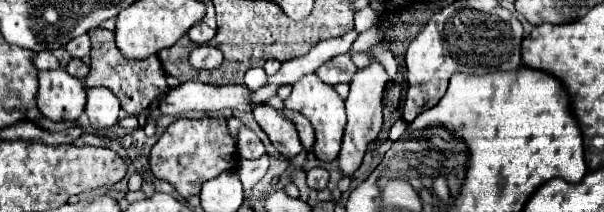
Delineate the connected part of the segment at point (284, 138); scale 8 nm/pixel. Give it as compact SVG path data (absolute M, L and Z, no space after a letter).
M258 104L254 106L252 114L282 156L292 158L302 152L302 144L300 144L294 122L288 120L280 110L276 110L270 104Z

